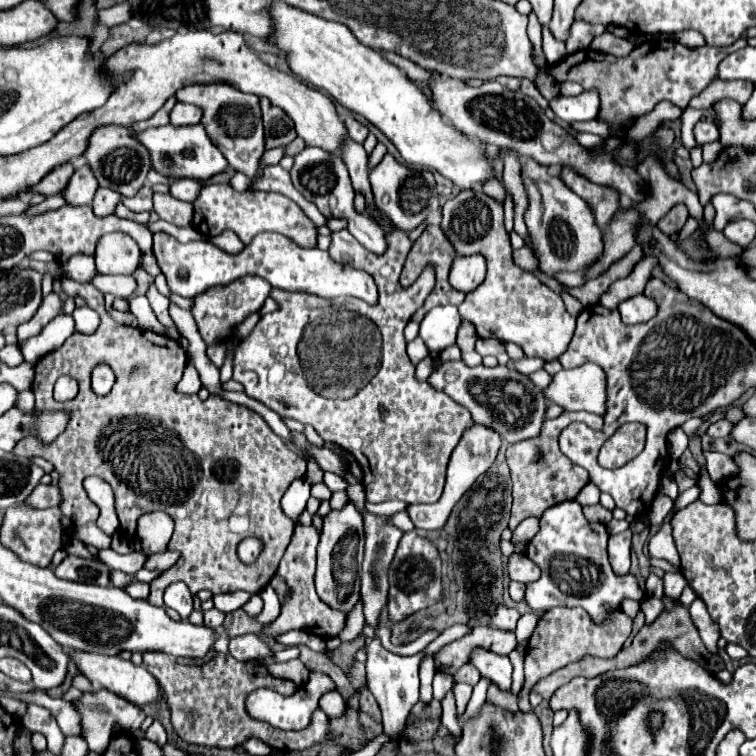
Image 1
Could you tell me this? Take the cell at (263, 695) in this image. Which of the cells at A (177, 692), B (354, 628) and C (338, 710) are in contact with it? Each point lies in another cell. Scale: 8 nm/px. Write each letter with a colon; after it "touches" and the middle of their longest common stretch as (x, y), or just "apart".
A: touches (270, 723)
B: apart
C: touches (323, 695)

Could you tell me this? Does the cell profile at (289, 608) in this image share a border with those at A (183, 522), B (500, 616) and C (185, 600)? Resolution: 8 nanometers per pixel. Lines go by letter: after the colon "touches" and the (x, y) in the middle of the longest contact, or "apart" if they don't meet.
A: touches (285, 549)
B: apart
C: apart

